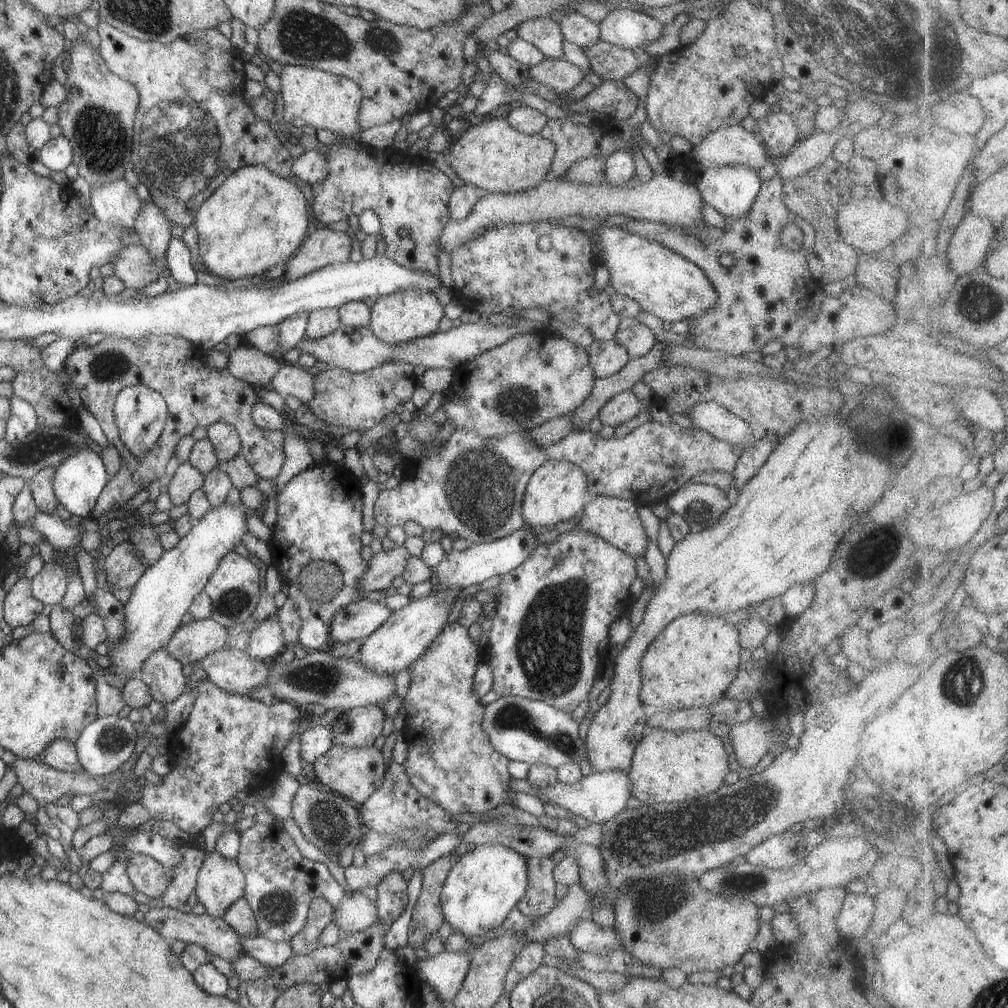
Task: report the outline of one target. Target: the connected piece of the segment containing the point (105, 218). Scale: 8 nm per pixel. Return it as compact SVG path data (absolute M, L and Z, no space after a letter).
M123 177L90 188L90 207L101 222L131 230L141 203L135 189Z

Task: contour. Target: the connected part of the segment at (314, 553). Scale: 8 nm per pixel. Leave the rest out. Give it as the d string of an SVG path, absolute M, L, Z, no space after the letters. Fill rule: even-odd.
M334 461L313 464L292 476L279 490L276 498L276 522L267 540L271 565L281 575L281 584L287 584L287 597L292 598L300 618L296 644L305 650L325 649L329 644L332 616L347 603L361 599L356 580L367 568L367 561L359 554L361 542L361 493L354 475ZM306 564L337 566L341 586L327 602L309 600L307 594L297 594L297 572Z

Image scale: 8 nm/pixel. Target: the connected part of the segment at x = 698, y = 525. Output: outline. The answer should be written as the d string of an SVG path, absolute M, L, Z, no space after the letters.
M689 483L678 488L663 502L672 513L688 522L691 533L698 533L713 523L728 509L726 491L717 485Z

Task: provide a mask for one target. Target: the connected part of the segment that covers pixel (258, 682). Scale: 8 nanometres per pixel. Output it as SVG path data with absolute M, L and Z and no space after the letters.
M219 649L204 656L201 668L216 687L246 695L267 682L270 662L256 661L245 651Z

